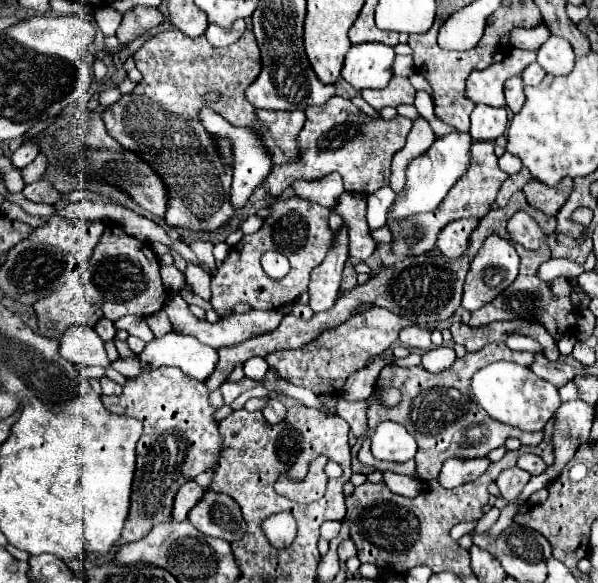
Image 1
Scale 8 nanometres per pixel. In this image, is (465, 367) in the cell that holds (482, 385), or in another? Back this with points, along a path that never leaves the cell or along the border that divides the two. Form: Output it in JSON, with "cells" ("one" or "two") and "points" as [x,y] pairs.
{"cells":"two","points":[[530,367],[520,366],[520,364],[508,361],[494,362],[478,370],[473,375],[471,389],[476,402],[494,420],[524,432],[543,432]]}

